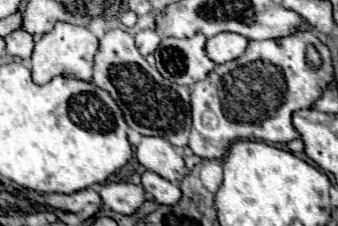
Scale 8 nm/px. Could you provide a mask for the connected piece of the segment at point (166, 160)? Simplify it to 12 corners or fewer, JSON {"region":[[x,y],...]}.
{"region":[[143,137],[137,161],[171,183],[187,175],[163,137]]}

